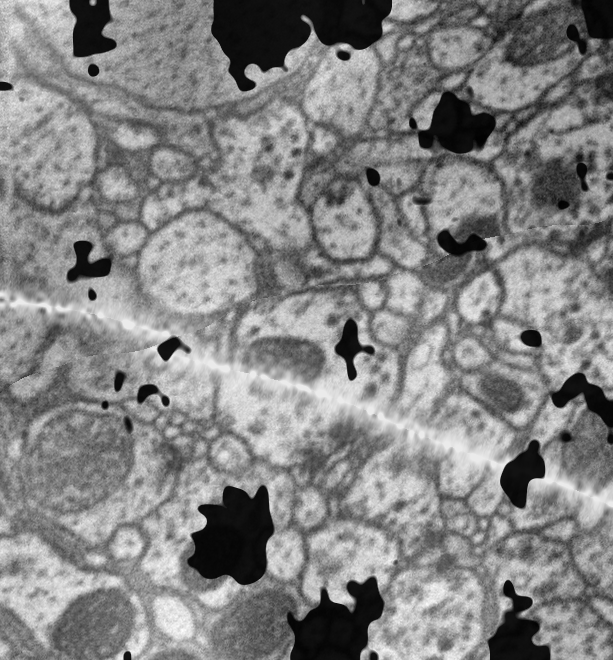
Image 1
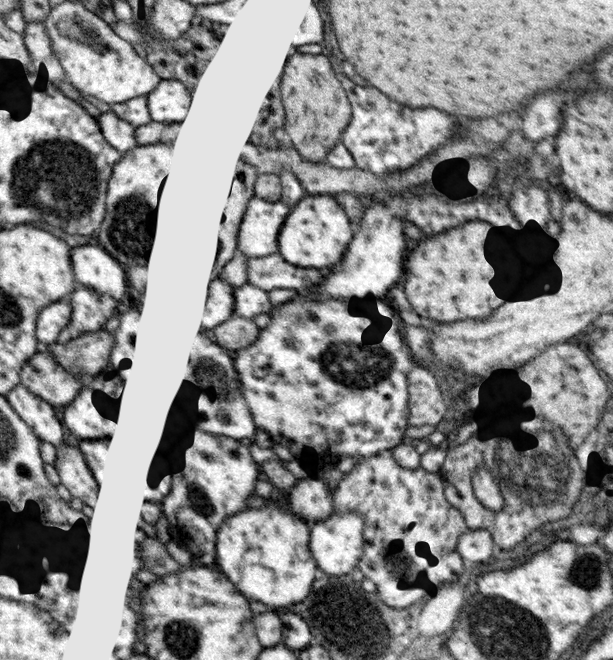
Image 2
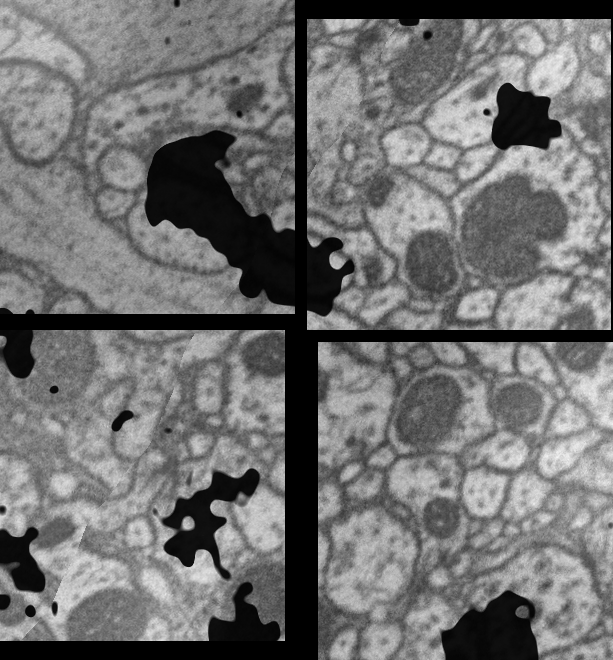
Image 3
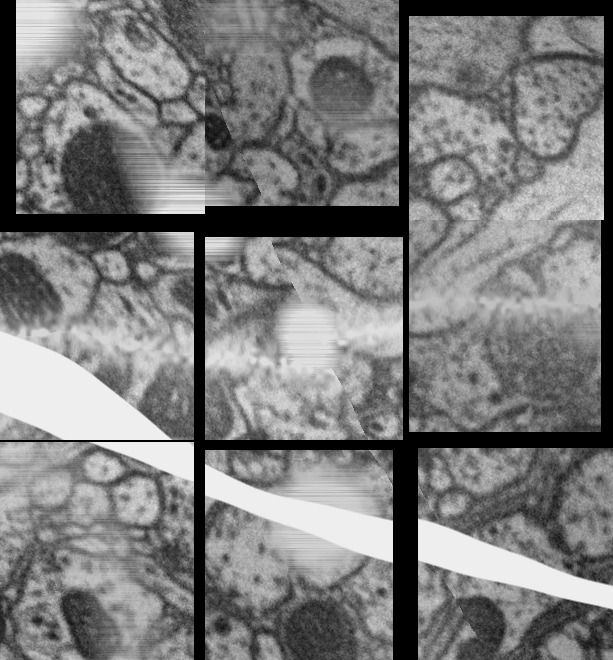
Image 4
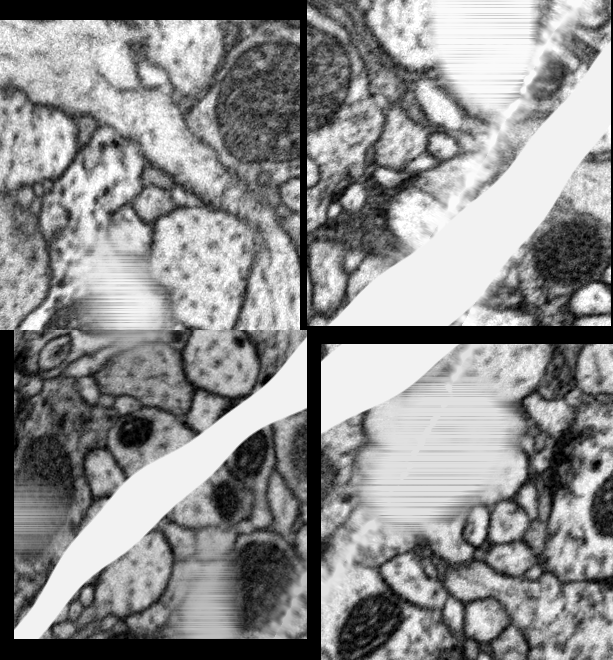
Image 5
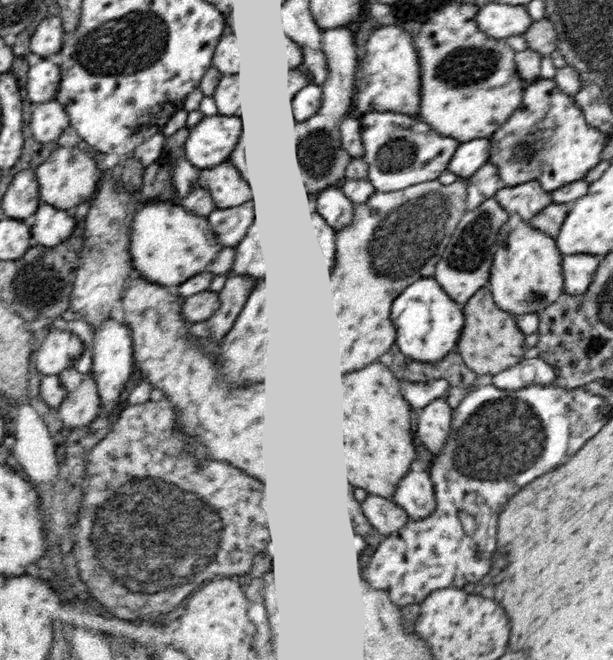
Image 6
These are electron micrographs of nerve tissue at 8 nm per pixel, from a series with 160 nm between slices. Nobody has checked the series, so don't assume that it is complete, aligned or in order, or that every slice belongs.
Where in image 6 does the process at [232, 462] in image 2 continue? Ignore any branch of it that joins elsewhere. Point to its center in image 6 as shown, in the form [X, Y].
[227, 188]

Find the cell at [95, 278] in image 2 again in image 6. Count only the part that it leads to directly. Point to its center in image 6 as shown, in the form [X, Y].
[466, 160]

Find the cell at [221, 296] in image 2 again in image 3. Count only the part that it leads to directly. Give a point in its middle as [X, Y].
[445, 350]

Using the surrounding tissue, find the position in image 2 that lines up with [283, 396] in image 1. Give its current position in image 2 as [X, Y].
[344, 411]

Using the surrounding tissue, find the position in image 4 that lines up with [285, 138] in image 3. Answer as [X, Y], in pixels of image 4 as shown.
[298, 124]

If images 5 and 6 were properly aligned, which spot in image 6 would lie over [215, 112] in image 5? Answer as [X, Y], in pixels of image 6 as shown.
[216, 558]

